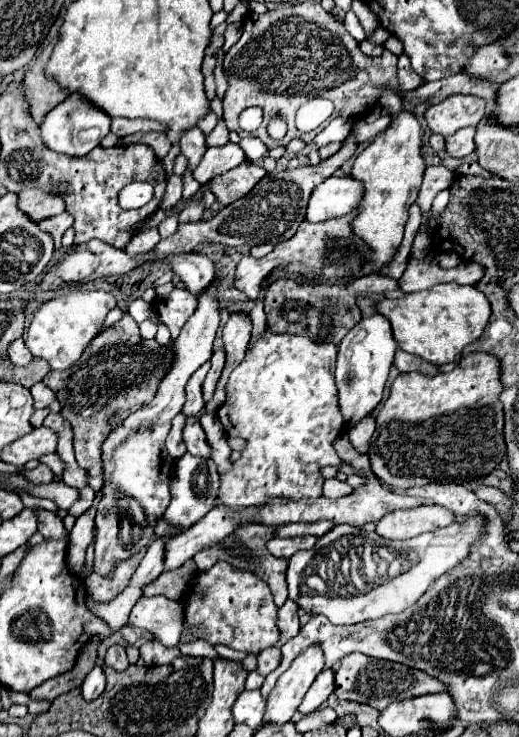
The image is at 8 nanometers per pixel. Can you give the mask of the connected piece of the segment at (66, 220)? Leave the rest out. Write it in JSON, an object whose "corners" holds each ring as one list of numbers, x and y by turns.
{"corners":[[64,211,64,213,60,213,60,215,54,215,54,217,48,217,48,219,40,221,38,225,40,225,40,229,52,233,52,237,54,237,54,241,56,241,56,249,60,249,62,233,72,225,72,217,70,217,68,211]]}

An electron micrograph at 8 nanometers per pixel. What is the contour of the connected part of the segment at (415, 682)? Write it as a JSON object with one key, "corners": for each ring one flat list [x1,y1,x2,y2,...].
{"corners":[[352,653,352,655,348,655,340,661,340,667,336,671,334,693,340,699,350,699,350,701,366,703,374,709,384,709,384,707,388,707,388,703,400,701,404,697,440,693,440,691,446,691,446,689,448,687,440,679,436,679,436,677,432,677,432,675,420,671,420,669,412,669,412,667,406,667,406,665,394,663,394,661,366,657,366,655,360,655,360,653]]}

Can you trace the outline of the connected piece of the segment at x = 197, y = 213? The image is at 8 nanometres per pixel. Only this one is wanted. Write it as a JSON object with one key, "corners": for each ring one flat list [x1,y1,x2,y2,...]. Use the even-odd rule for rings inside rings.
{"corners":[[190,205,190,209,184,209,184,213,180,213,180,223,192,223,192,221,200,221,200,217,204,215,202,205]]}

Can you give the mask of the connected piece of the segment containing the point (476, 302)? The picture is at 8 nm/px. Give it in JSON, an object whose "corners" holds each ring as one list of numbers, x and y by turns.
{"corners":[[458,283,434,285,424,291,408,293,402,299,384,299,378,303,378,311,392,323,398,347,430,361,432,365,456,361,462,349,476,341,490,321,490,303,486,295,472,285]]}

